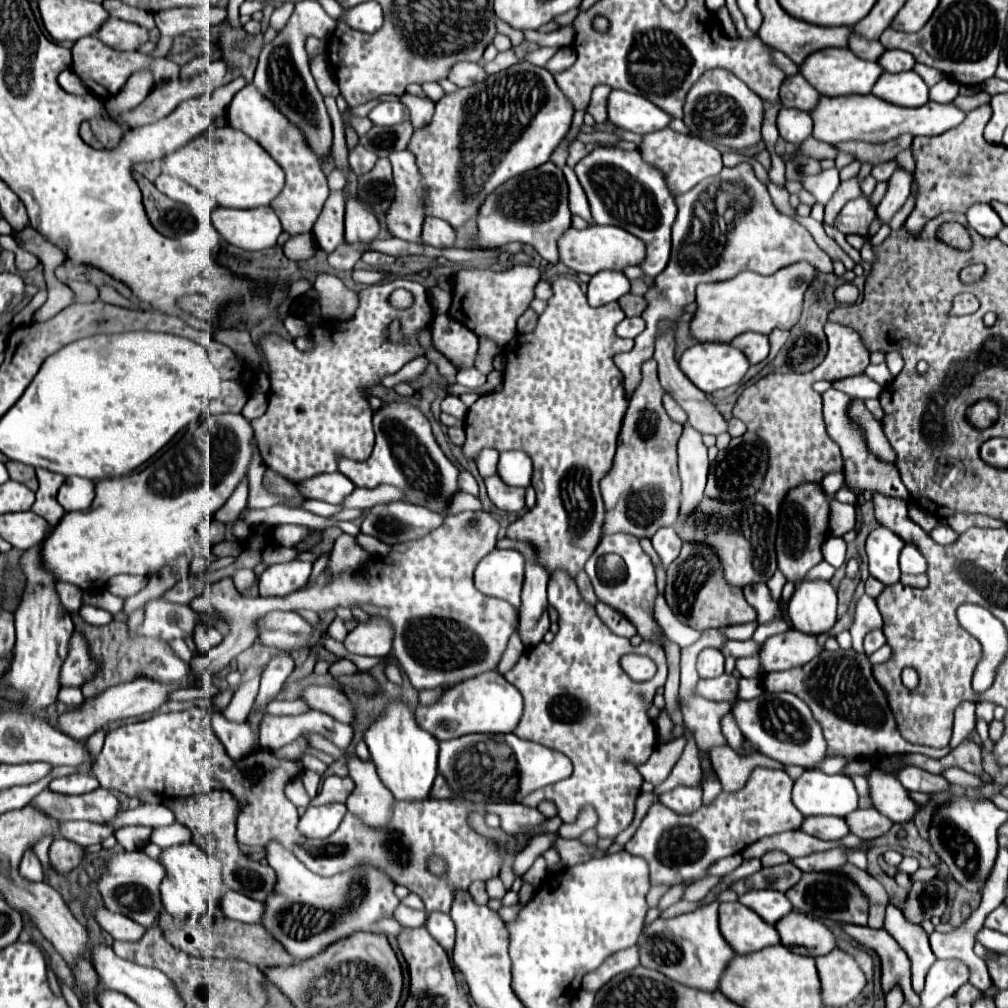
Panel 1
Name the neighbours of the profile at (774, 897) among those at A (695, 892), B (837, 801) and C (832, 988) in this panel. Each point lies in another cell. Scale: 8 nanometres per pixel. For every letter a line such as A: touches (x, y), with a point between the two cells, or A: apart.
A: apart
B: apart
C: apart

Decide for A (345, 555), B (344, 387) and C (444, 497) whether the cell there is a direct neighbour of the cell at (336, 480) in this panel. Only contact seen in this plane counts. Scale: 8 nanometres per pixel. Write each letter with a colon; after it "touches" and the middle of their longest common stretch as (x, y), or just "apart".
A: apart
B: touches (318, 474)
C: touches (347, 477)

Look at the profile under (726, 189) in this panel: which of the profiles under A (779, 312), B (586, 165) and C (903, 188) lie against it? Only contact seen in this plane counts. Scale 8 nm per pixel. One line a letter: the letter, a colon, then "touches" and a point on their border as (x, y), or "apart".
A: touches (755, 273)
B: touches (670, 240)
C: apart

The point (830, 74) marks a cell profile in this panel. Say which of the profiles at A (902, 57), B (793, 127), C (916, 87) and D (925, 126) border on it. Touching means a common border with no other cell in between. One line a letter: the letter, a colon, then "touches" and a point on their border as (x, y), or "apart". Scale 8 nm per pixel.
A: touches (880, 66)
B: apart
C: touches (876, 81)
D: touches (846, 94)

